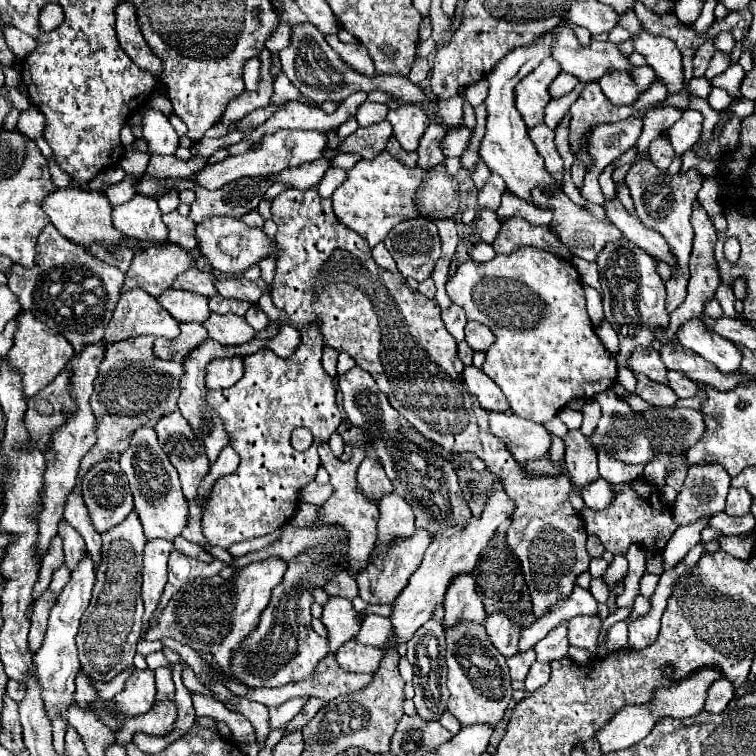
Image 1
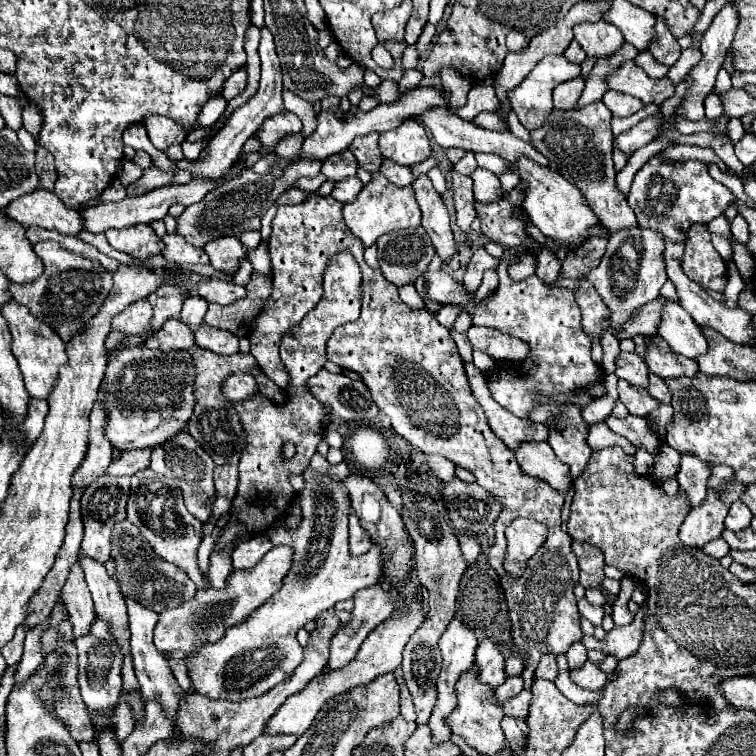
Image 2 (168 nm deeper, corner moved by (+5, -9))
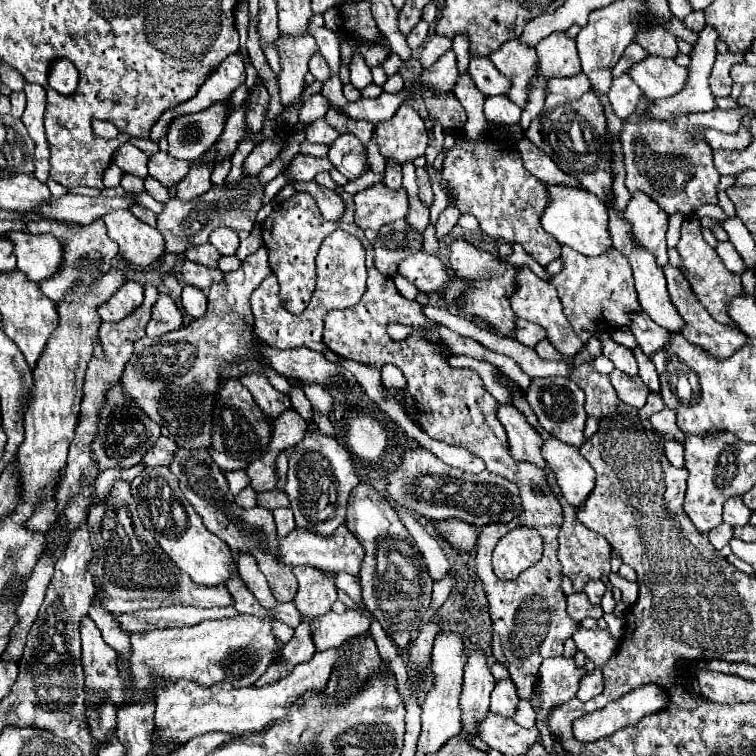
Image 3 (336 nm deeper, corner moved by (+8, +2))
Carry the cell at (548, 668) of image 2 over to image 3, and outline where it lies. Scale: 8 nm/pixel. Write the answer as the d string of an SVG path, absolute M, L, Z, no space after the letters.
M553 657L553 659L545 659L541 663L539 669L539 689L541 689L541 699L533 703L537 711L537 729L543 735L543 745L551 751L551 755L555 755L553 749L553 739L549 729L545 729L545 713L559 703L571 701L579 689L579 679L581 679L587 671L585 667L577 667L575 659L567 659L567 657Z

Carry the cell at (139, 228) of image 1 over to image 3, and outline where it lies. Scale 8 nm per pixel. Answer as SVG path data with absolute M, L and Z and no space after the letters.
M113 211L103 217L107 225L107 235L119 245L119 253L139 267L151 265L165 251L165 241L161 233L131 211Z

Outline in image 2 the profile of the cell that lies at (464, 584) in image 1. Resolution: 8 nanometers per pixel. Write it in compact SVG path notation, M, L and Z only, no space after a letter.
M452 620L450 626L446 628L446 632L442 634L440 642L438 642L438 648L442 652L442 670L436 678L436 692L438 692L438 700L436 700L436 706L432 710L432 716L428 720L428 728L432 732L432 740L436 744L442 744L442 742L448 742L450 736L452 736L452 730L448 728L448 714L456 708L456 682L460 680L460 676L464 672L468 672L472 668L472 662L474 662L474 650L478 646L478 640L474 636L474 632L470 628L466 628L462 622L458 620Z

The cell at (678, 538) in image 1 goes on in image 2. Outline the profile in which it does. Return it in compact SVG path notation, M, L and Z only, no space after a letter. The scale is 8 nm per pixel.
M712 464L712 480L708 480L708 496L704 500L704 504L700 504L700 508L692 508L680 528L680 540L688 546L696 546L702 548L704 544L720 538L720 534L724 532L724 518L728 514L728 508L744 494L744 484L740 484L732 472L732 468L728 468L726 464Z

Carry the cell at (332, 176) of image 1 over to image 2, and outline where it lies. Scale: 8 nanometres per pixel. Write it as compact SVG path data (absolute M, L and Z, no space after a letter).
M346 178L346 180L336 182L336 186L334 186L334 190L332 190L332 196L334 196L336 200L348 204L348 202L352 202L352 200L358 196L358 192L360 192L362 186L364 186L364 184L362 184L358 178Z

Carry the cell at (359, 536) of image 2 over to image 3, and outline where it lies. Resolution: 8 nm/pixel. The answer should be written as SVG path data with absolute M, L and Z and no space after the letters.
M343 525L337 529L337 533L329 539L317 537L315 533L307 529L293 529L287 537L279 537L279 555L277 559L287 565L287 567L297 567L297 565L315 565L319 569L331 569L331 571L345 571L351 575L359 575L359 565L365 557L365 549L361 543L353 537L353 533Z

